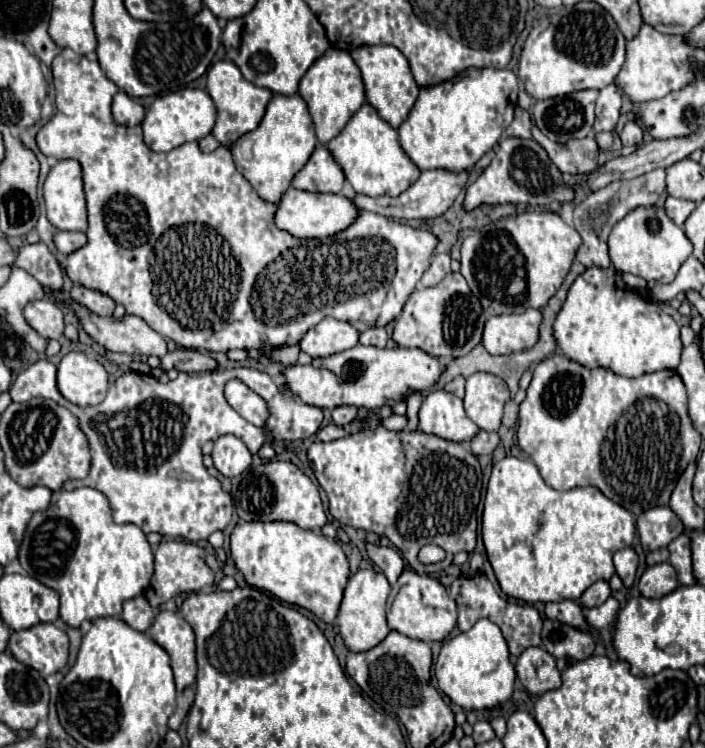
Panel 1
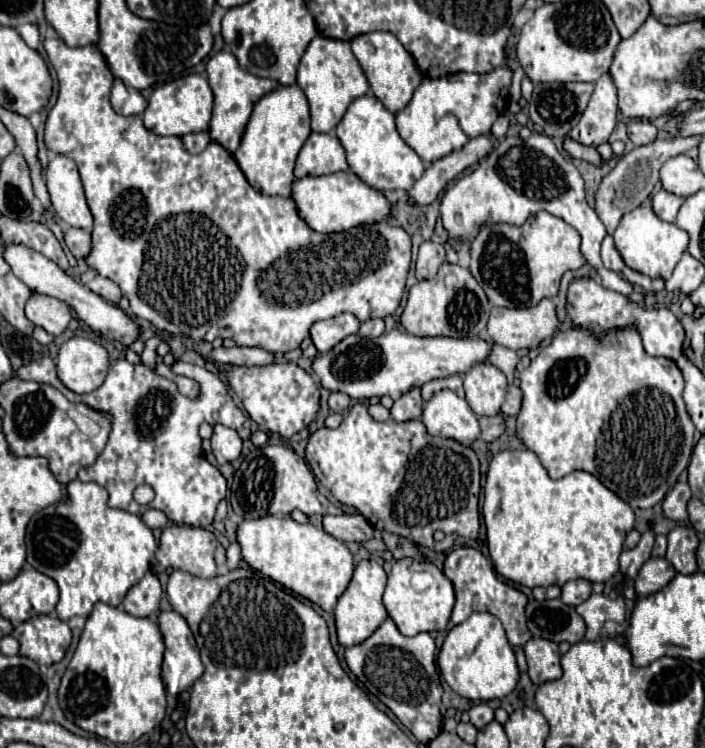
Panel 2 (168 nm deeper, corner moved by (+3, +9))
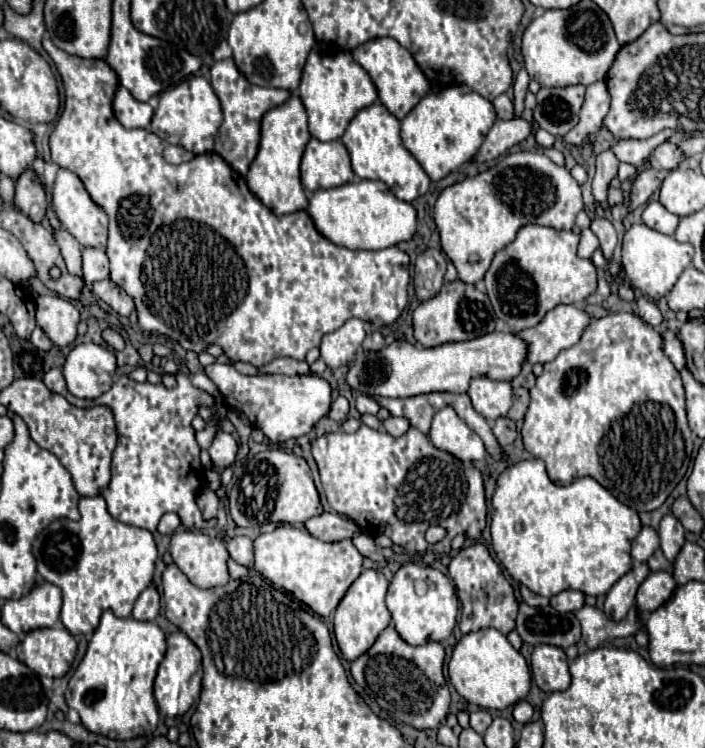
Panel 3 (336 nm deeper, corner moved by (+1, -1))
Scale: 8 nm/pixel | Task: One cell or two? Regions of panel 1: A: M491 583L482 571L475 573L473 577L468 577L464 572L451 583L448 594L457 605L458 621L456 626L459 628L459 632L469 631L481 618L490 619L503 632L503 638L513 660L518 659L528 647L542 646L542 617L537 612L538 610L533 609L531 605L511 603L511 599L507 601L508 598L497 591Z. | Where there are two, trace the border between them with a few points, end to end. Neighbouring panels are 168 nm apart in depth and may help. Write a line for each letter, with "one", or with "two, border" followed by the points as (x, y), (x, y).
A: one

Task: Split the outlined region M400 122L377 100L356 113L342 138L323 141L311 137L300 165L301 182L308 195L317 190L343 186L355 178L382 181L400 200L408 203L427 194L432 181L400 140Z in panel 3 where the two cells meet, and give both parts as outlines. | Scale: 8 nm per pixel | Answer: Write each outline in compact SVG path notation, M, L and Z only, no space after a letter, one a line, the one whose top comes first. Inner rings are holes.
M377 100L356 113L340 140L348 149L356 178L382 181L400 200L411 203L429 192L432 181L400 140L400 122Z
M311 137L308 144L306 144L304 155L302 155L300 171L301 182L308 195L317 190L327 190L343 186L343 184L348 184L356 178L348 149L340 139L323 141Z

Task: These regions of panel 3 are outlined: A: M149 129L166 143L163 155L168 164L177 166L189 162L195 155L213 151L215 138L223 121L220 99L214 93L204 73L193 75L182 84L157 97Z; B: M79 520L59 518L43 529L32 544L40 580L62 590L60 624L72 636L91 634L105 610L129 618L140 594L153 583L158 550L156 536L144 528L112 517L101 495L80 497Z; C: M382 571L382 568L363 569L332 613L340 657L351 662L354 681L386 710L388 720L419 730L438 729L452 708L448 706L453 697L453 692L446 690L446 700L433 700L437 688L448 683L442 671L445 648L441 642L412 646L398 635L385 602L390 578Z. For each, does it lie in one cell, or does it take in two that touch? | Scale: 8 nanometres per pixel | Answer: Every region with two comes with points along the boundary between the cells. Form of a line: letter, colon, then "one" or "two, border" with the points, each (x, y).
A: two, border (166, 144), (181, 145), (195, 154)
B: one
C: two, border (391, 621), (368, 649), (351, 663)

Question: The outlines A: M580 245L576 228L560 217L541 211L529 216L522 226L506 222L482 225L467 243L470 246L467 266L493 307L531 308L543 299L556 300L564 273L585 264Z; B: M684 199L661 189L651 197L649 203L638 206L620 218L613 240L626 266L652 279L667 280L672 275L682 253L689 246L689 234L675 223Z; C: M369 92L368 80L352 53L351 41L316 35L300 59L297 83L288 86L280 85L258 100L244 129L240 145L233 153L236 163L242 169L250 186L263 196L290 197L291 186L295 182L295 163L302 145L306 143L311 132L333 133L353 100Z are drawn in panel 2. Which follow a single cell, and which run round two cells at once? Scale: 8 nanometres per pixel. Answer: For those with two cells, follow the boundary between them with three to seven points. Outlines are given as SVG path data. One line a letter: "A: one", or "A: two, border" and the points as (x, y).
A: one
B: two, border (648, 203), (661, 219), (674, 223)
C: two, border (297, 83), (307, 100), (311, 131)

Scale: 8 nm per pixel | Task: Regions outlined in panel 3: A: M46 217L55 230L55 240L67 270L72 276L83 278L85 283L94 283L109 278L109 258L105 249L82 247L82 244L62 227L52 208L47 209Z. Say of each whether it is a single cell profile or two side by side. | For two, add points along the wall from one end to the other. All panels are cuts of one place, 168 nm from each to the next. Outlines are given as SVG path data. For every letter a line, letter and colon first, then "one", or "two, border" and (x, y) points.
A: two, border (83, 247), (81, 254), (82, 277)

